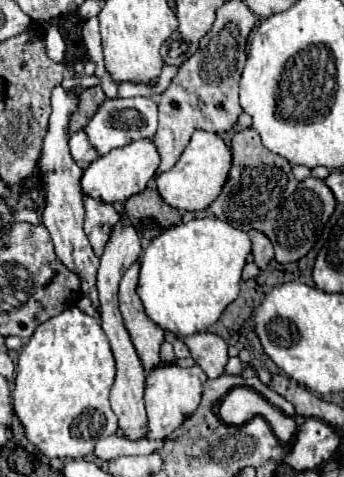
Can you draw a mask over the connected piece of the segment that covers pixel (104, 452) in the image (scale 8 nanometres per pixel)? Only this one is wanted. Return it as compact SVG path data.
M112 434L106 440L100 440L96 444L94 456L100 458L100 460L110 460L110 458L116 458L116 456L150 454L156 448L162 448L162 444L164 444L164 440L148 440L148 438L144 438L140 442L130 442L130 440L124 440L122 436L118 436L118 434Z

